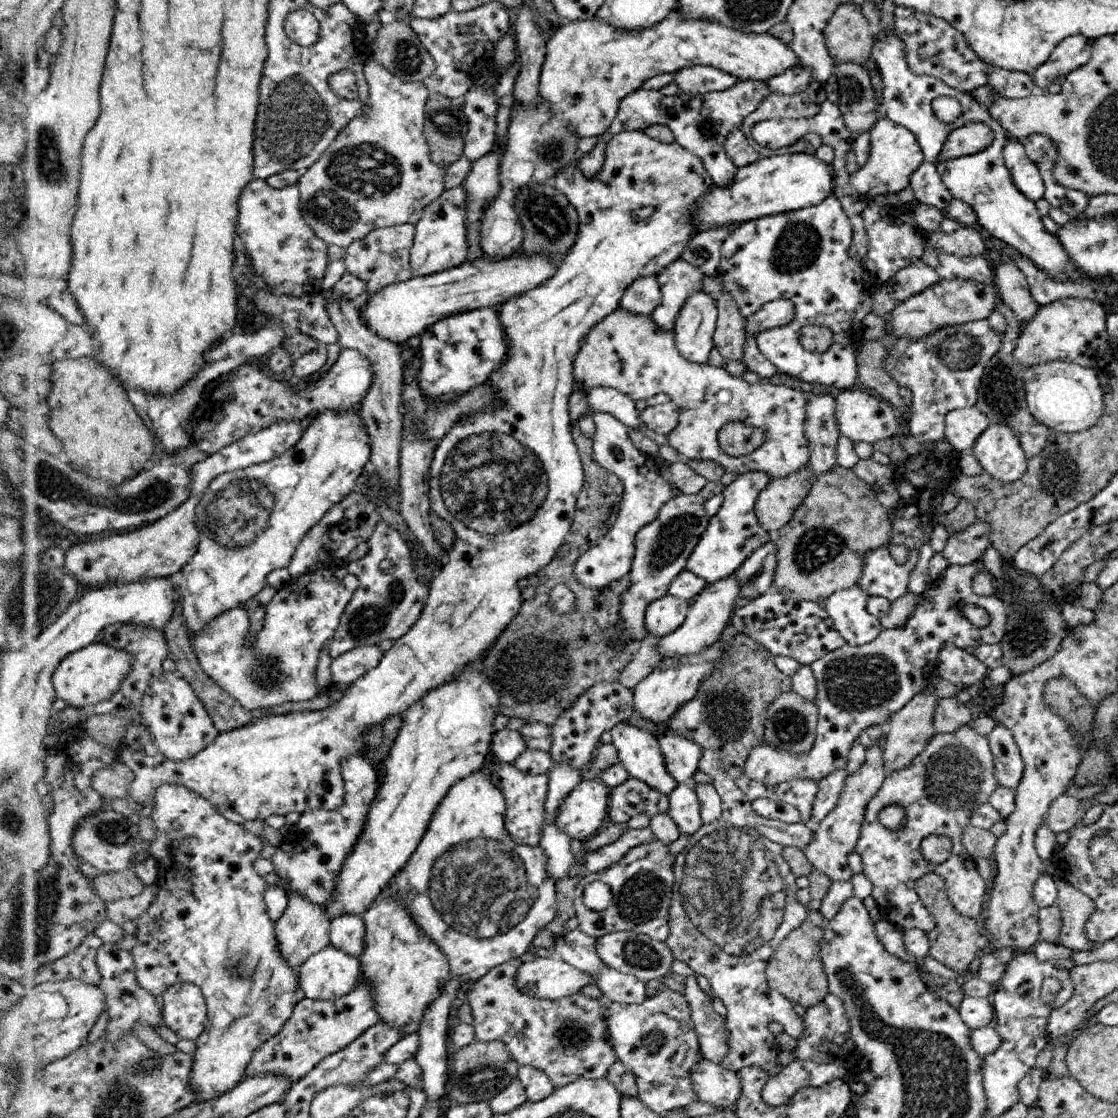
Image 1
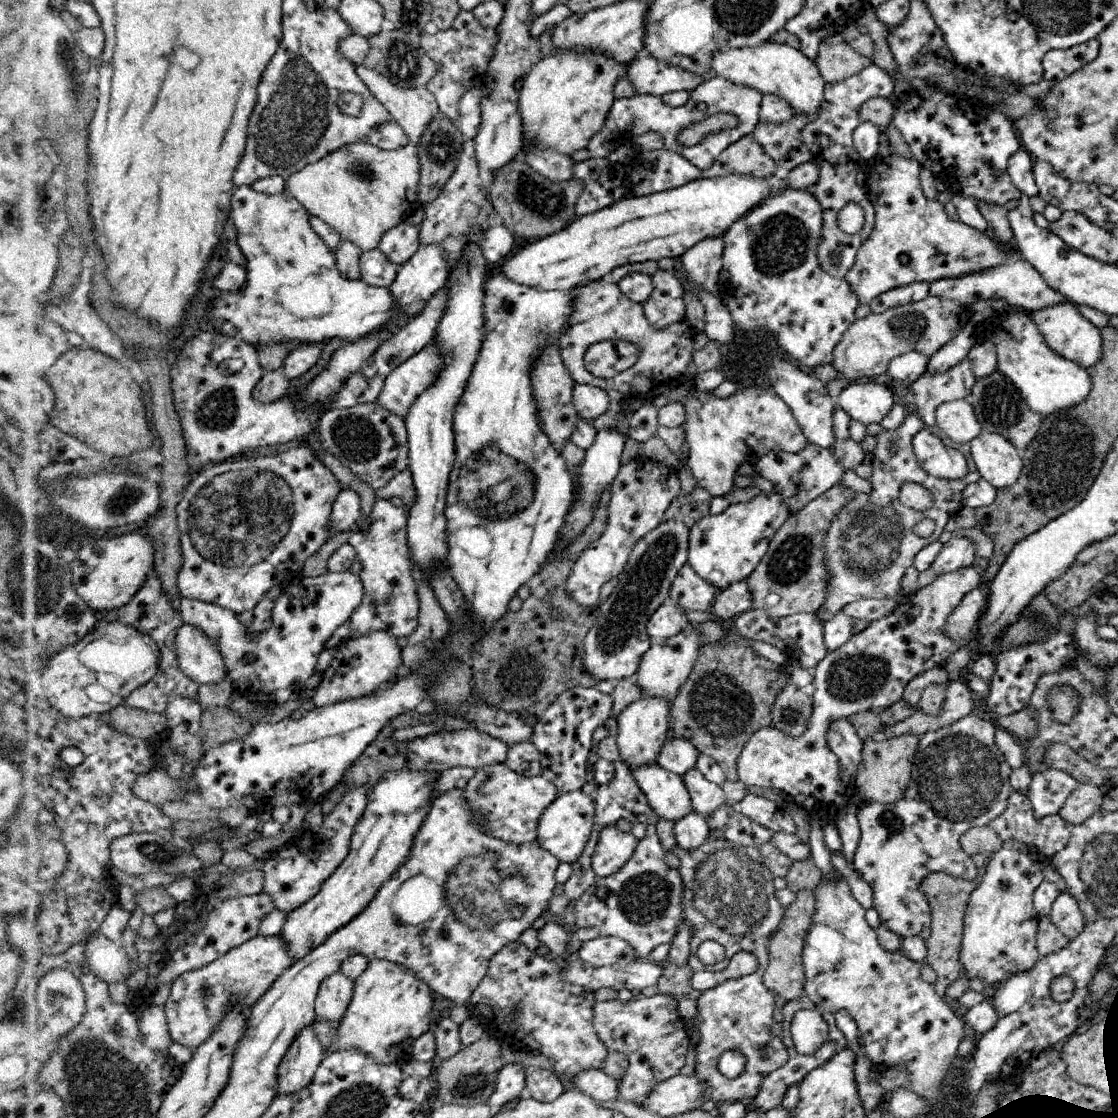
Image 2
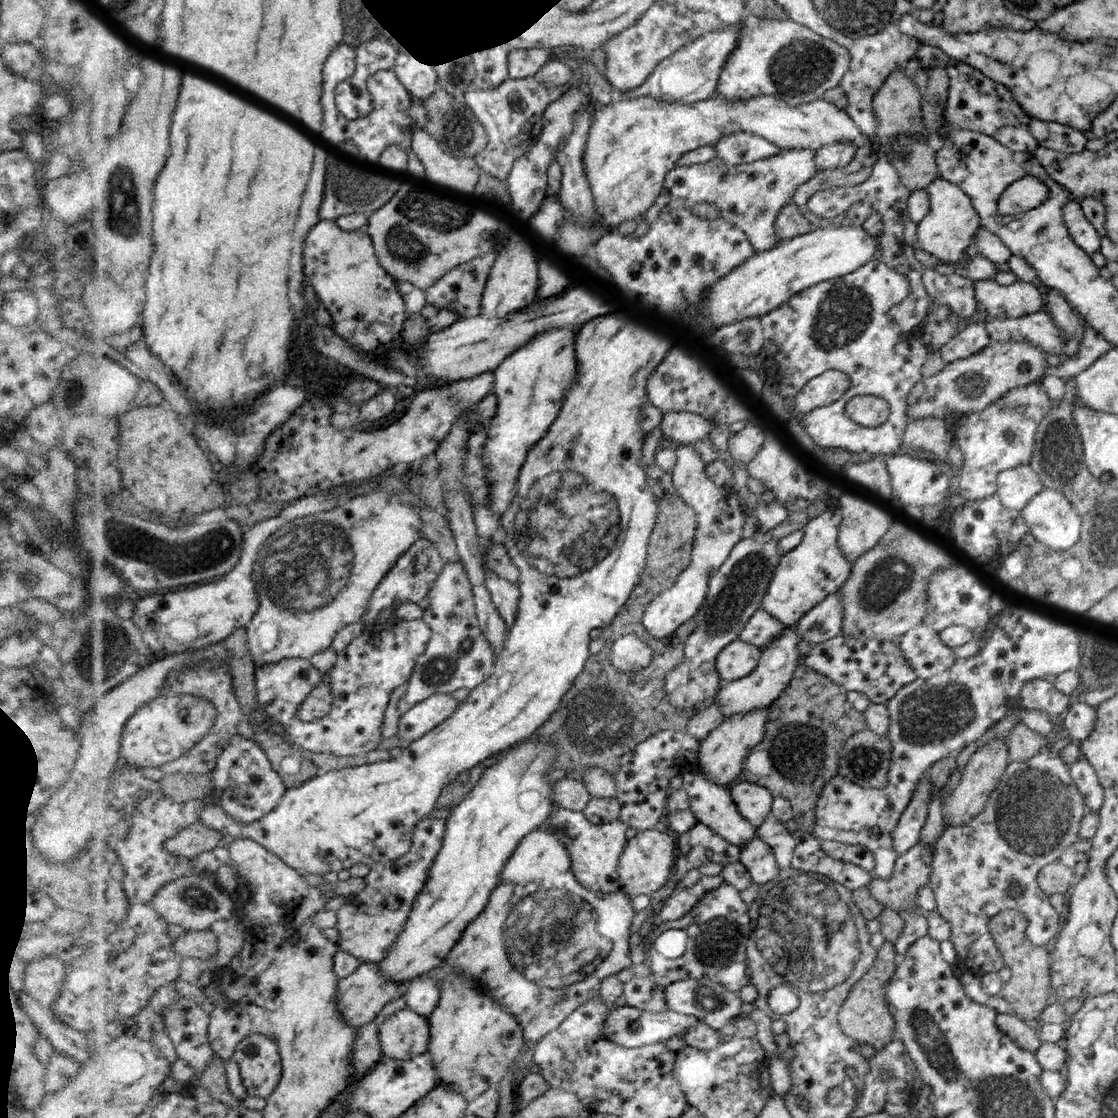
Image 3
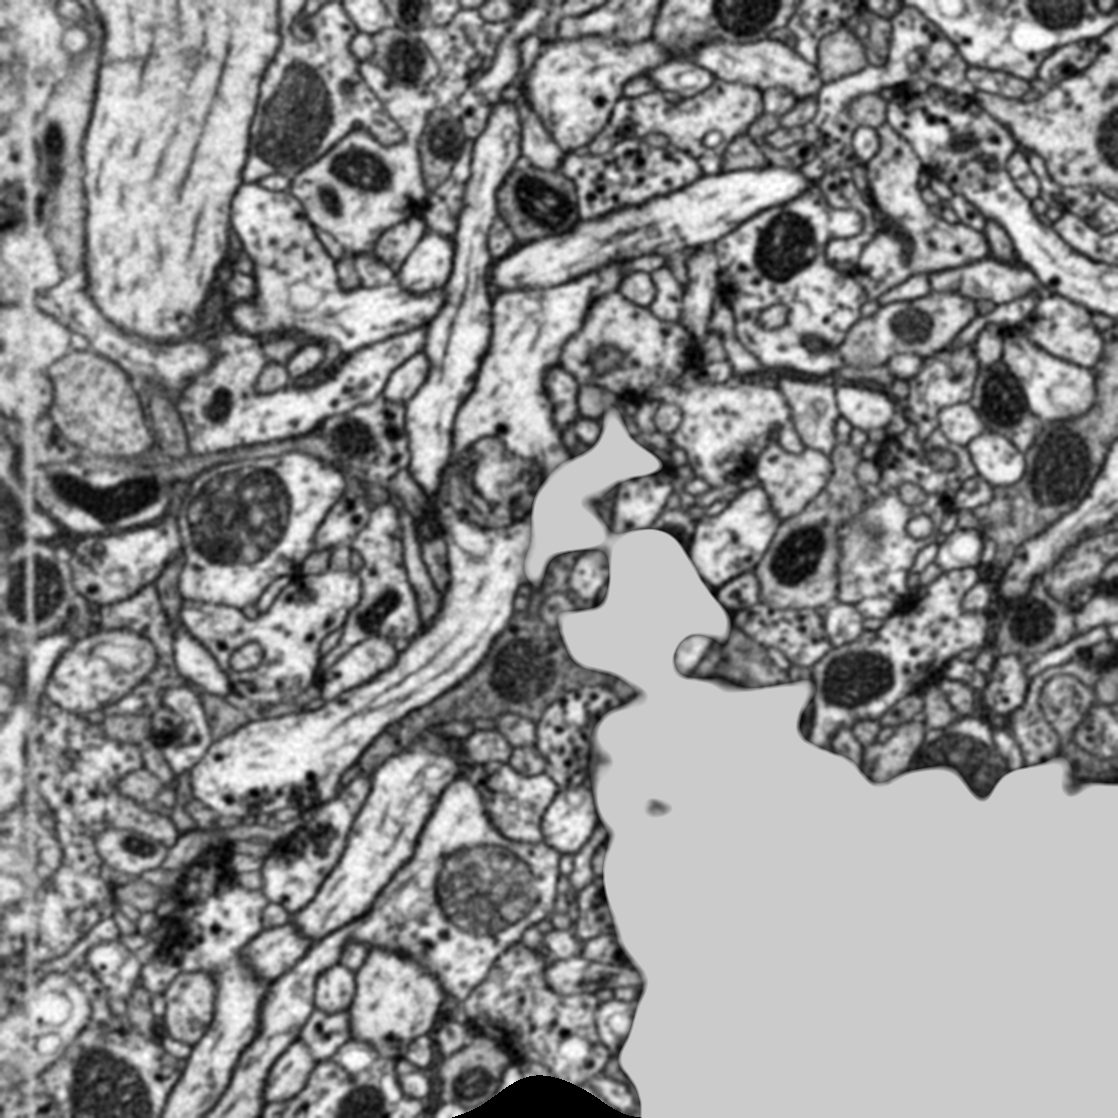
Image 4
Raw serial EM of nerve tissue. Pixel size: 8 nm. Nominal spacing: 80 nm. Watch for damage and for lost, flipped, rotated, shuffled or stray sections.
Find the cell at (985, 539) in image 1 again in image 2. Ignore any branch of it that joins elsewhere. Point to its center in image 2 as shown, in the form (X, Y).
(960, 553)

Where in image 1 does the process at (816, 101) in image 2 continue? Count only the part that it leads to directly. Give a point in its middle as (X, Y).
(589, 67)

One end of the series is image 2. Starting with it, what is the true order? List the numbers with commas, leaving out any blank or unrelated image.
2, 4, 3, 1

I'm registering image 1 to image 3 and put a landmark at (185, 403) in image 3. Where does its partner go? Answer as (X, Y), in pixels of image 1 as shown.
(116, 353)

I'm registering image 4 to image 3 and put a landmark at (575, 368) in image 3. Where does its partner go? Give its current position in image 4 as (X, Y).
(496, 339)

